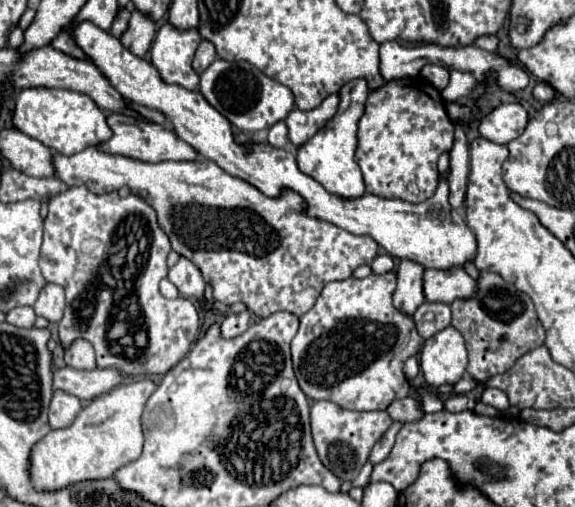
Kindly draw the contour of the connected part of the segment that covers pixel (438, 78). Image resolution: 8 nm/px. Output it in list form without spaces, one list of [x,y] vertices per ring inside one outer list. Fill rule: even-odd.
[[[425,65],[421,69],[421,75],[431,81],[439,91],[447,87],[447,81],[449,81],[449,71],[445,67],[439,67],[439,65]]]

